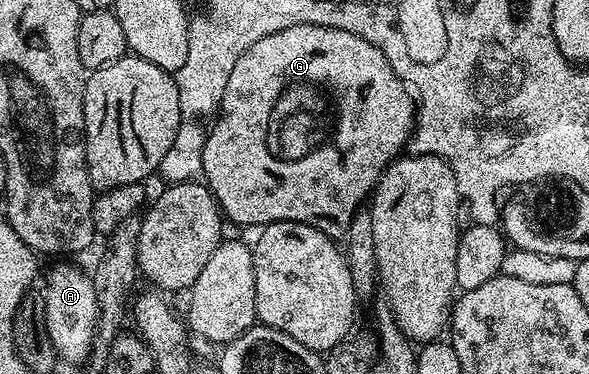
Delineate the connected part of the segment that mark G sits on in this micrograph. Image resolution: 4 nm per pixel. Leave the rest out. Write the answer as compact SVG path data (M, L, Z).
M305 22L294 28L282 28L282 32L262 36L258 44L250 44L250 48L246 48L246 52L238 56L238 64L234 64L234 72L230 72L230 81L227 82L226 92L222 96L220 113L211 123L206 148L202 152L202 178L212 191L223 217L229 222L237 222L242 228L263 228L271 222L301 222L325 232L343 231L357 209L365 205L370 191L376 187L392 159L401 157L402 151L409 145L412 131L416 128L417 113L418 102L413 91L396 75L394 68L390 68L386 56L382 56L382 52L362 36Z

